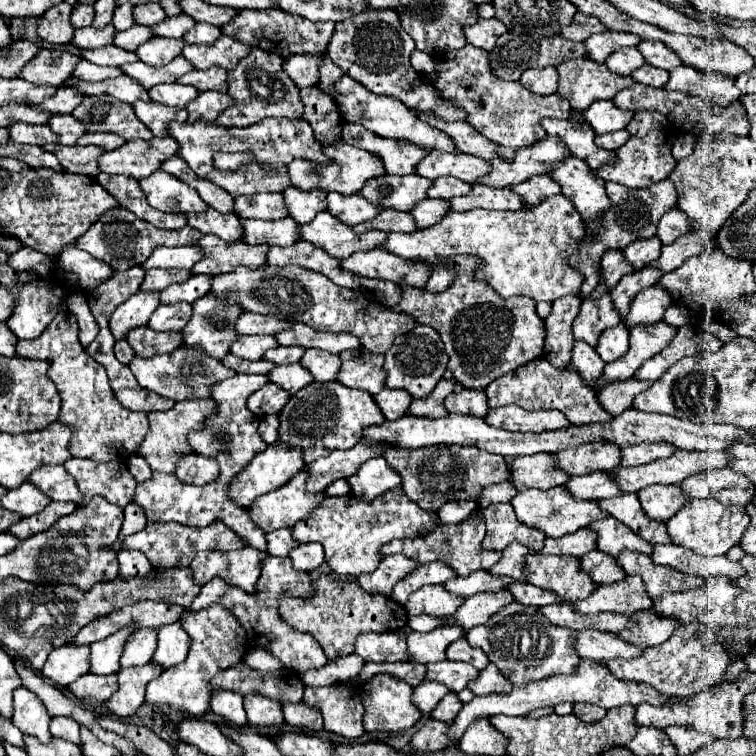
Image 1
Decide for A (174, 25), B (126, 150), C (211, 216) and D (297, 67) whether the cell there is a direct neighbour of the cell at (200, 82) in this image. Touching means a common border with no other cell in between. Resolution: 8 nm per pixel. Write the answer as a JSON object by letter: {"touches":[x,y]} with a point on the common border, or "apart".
{"A":"apart","B":"apart","C":"apart","D":"apart"}

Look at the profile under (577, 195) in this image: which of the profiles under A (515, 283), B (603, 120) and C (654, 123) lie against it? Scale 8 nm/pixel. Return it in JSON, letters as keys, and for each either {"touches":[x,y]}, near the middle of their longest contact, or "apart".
{"A":{"touches":[576,208]},"B":"apart","C":{"touches":[597,177]}}

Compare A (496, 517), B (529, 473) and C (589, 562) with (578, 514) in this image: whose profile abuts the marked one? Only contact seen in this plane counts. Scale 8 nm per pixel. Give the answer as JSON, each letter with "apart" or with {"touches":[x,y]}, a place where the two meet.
{"A":{"touches":[524,523]},"B":{"touches":[540,489]},"C":"apart"}

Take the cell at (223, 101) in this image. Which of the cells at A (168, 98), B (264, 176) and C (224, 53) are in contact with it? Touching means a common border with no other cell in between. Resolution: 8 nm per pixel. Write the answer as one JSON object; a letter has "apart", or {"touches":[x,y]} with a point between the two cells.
{"A":{"touches":[190,100]},"B":{"touches":[200,121]},"C":"apart"}

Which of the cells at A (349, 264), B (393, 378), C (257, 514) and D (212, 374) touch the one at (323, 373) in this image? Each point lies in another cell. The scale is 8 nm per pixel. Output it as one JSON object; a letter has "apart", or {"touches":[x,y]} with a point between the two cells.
{"A":"apart","B":"apart","C":"apart","D":"apart"}

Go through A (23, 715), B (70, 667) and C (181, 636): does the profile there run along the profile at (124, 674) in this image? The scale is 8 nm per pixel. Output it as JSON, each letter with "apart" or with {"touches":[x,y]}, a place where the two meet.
{"A":"apart","B":"apart","C":{"touches":[156,665]}}

